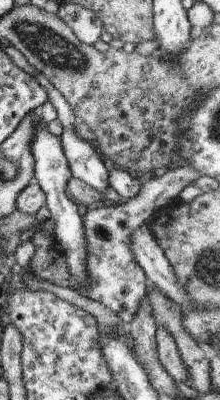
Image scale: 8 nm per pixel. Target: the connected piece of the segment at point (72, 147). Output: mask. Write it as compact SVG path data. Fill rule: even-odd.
M42 74L33 77L48 94L48 101L57 112L57 118L62 125L59 136L61 147L65 153L71 176L82 180L104 194L108 186L109 165L104 161L92 142L79 138L74 130L74 114L62 94L60 94Z

